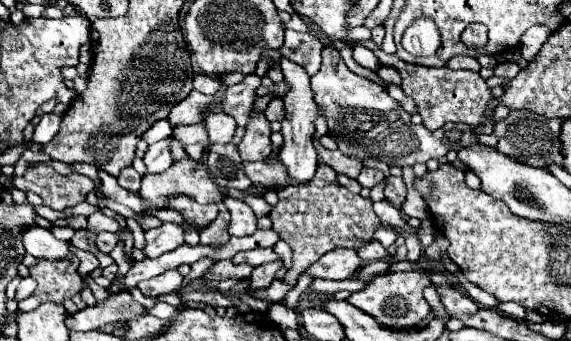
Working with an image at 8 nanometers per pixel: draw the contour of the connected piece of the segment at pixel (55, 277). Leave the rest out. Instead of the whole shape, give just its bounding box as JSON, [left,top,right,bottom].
[29,255,81,301]

